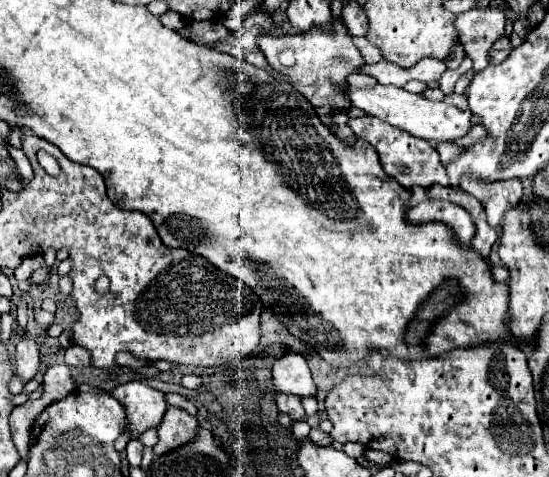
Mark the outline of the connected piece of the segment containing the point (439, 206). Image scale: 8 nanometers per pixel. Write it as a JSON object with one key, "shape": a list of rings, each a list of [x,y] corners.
{"shape":[[[427,198],[409,210],[409,220],[411,222],[431,222],[431,220],[445,222],[455,230],[457,240],[465,246],[475,236],[475,224],[471,220],[471,214],[467,214],[465,208],[461,208],[449,200]]]}

